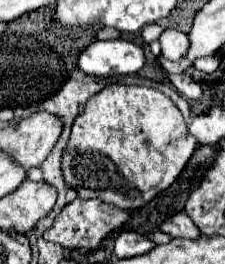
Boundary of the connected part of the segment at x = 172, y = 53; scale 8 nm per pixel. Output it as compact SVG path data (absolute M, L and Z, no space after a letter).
M166 29L160 35L160 45L162 45L162 57L168 61L178 61L188 49L188 35L176 29Z

